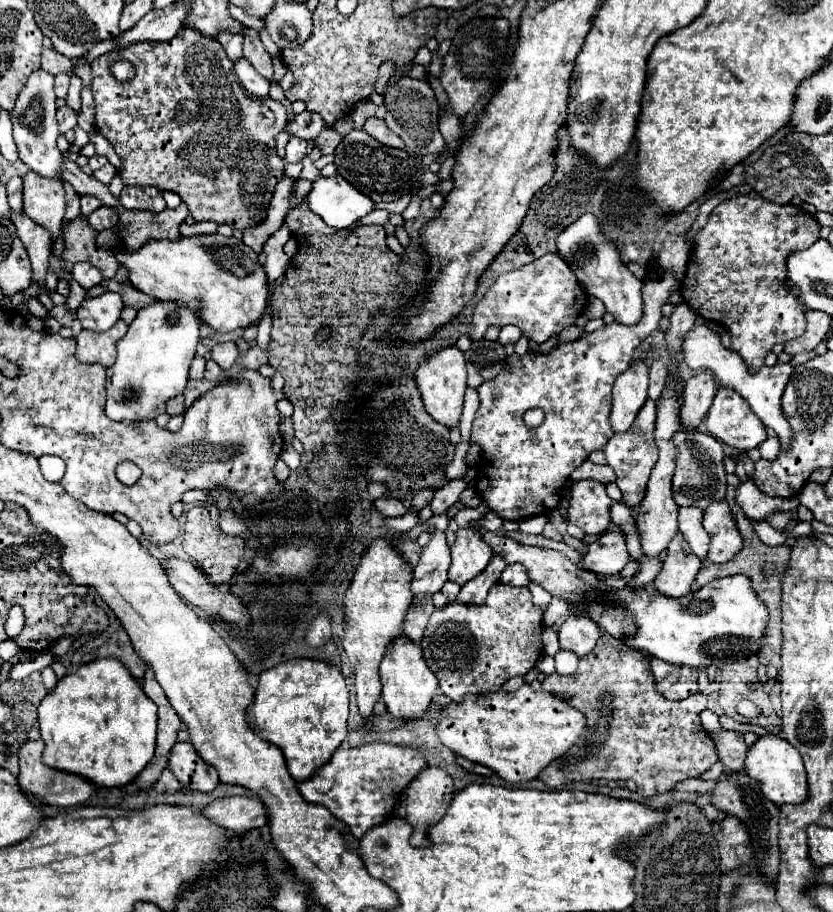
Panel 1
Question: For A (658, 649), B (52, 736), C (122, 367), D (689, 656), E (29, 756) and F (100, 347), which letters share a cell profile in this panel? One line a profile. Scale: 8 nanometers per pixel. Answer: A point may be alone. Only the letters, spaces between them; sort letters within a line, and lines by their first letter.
A D
B
C
E
F

